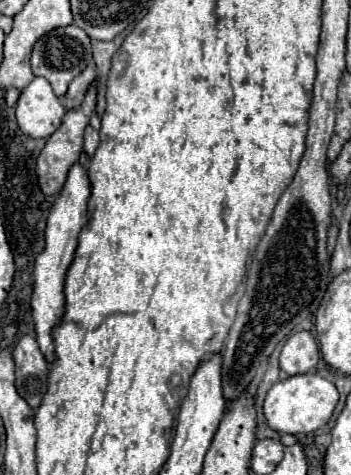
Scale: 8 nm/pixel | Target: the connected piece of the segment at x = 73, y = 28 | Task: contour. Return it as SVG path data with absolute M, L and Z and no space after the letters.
M68 25L68 27L58 27L44 37L40 37L34 45L32 51L32 73L38 77L44 77L50 81L56 97L64 97L70 81L80 75L86 65L92 61L92 47L90 47L90 37L78 27L78 25Z

